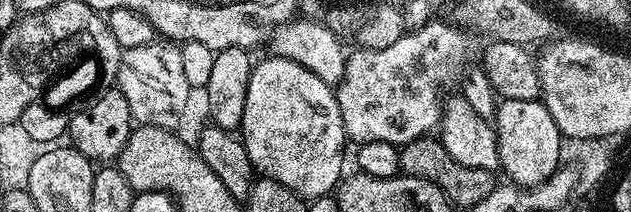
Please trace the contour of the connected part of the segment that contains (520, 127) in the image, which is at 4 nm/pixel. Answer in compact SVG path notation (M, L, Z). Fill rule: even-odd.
M503 98L497 103L492 125L498 137L498 165L513 185L538 186L554 175L564 147L556 120L552 120L552 110L545 101Z

